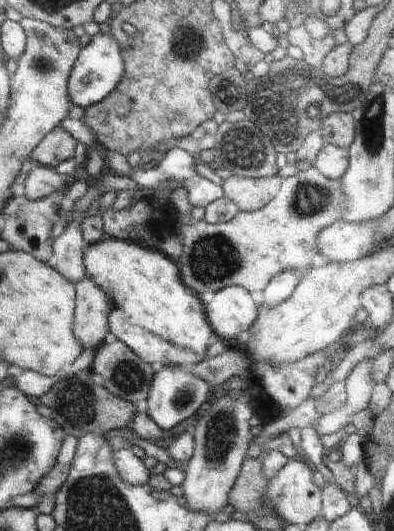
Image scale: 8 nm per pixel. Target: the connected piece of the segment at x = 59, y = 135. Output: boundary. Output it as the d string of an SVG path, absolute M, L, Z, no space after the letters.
M62 125L38 145L31 159L44 166L58 169L62 163L76 157L76 145L76 137Z

